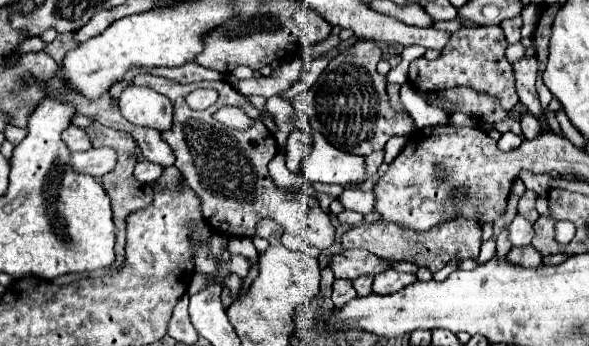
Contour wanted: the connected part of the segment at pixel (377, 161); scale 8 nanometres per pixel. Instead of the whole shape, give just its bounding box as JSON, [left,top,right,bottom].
[356,152,383,184]

